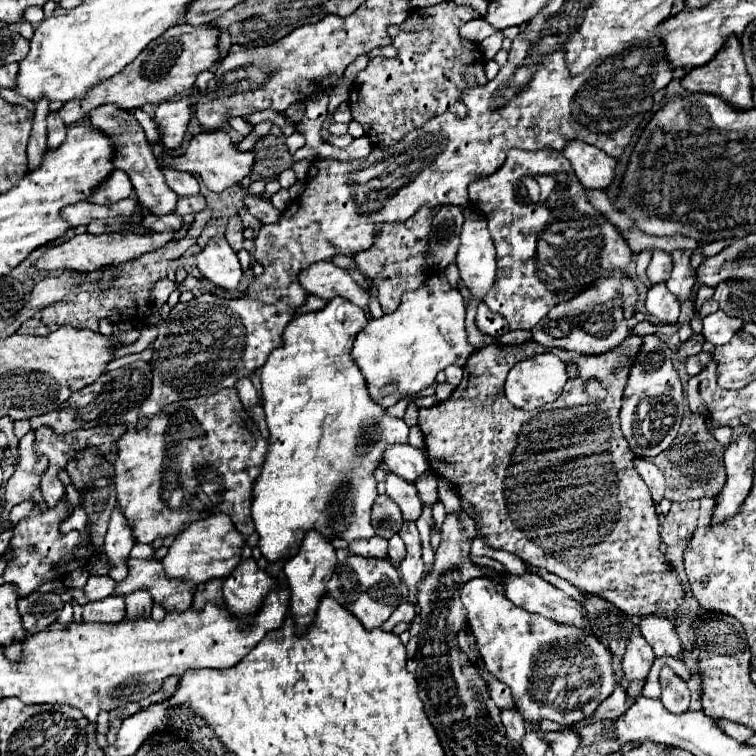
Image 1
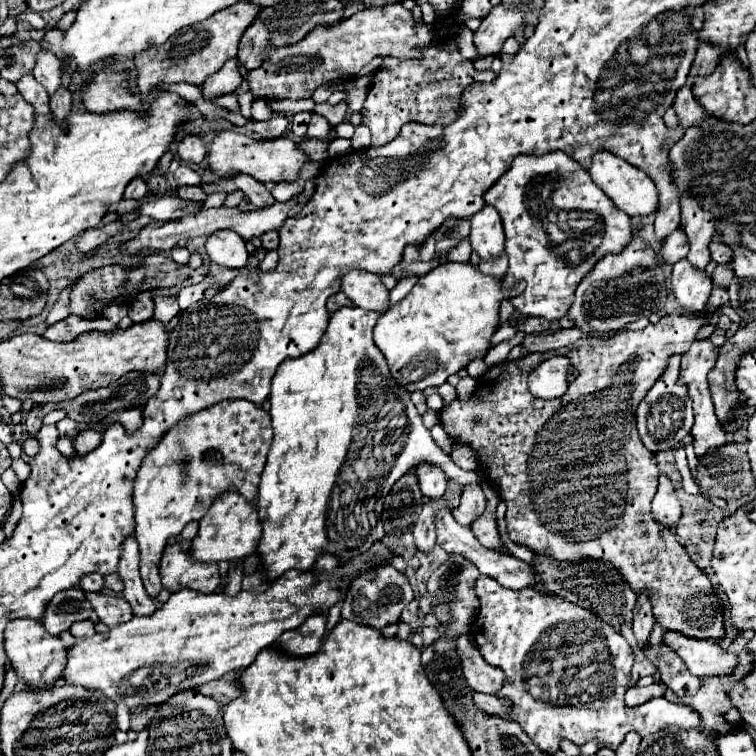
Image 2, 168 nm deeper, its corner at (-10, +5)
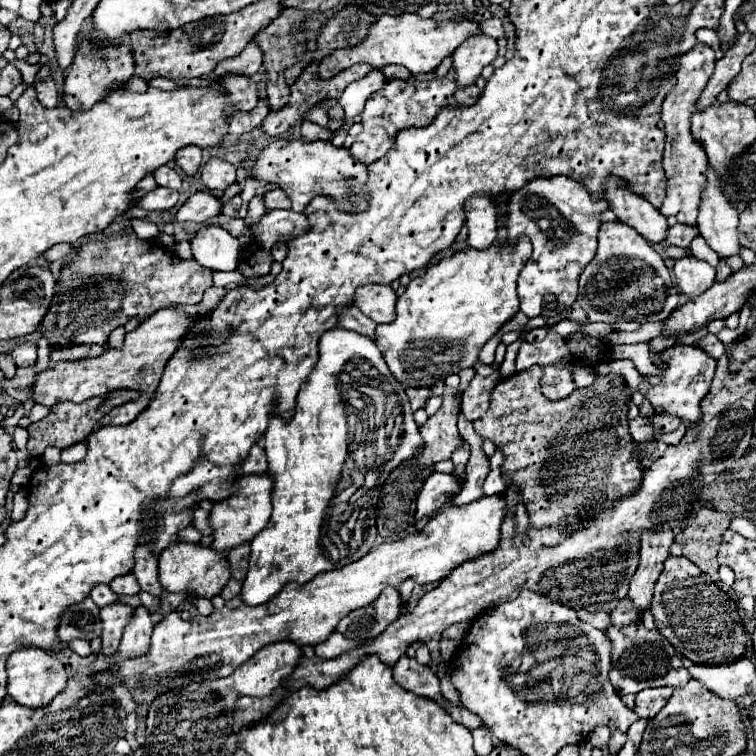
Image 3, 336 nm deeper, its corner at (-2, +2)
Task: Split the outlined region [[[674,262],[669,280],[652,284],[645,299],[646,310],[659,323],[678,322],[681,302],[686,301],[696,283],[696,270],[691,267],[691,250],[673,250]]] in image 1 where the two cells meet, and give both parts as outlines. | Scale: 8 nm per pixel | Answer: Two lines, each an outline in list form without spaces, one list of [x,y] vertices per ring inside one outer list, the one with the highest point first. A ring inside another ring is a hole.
[[[673,250],[671,252],[674,262],[673,270],[666,285],[669,291],[679,299],[680,302],[686,301],[692,293],[696,283],[696,270],[691,267],[691,250]]]
[[[666,281],[652,284],[644,303],[649,314],[654,315],[659,323],[678,322],[681,302],[669,291]]]

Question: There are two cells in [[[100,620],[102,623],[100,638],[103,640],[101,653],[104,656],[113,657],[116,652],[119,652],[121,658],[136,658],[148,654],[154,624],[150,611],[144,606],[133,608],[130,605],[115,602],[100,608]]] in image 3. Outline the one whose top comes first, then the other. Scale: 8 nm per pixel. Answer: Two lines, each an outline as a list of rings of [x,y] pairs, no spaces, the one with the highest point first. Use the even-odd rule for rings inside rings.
[[[117,603],[100,608],[103,640],[101,653],[104,656],[114,656],[118,652],[125,626],[132,619],[134,608],[130,605]]]
[[[144,606],[134,608],[132,619],[125,626],[118,652],[121,658],[145,656],[150,650],[154,624],[151,614]]]

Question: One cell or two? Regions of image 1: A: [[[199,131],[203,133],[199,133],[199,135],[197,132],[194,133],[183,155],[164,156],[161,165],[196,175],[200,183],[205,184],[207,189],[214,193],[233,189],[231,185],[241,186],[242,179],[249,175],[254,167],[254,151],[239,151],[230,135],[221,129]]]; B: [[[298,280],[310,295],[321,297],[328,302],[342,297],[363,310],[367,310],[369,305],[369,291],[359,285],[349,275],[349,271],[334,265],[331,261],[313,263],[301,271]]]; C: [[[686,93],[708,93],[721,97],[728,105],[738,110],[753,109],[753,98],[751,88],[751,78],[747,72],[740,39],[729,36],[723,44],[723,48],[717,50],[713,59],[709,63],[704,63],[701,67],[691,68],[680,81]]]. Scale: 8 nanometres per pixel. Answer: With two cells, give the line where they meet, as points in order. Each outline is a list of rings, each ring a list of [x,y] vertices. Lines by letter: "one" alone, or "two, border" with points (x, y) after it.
A: one
B: one
C: one

